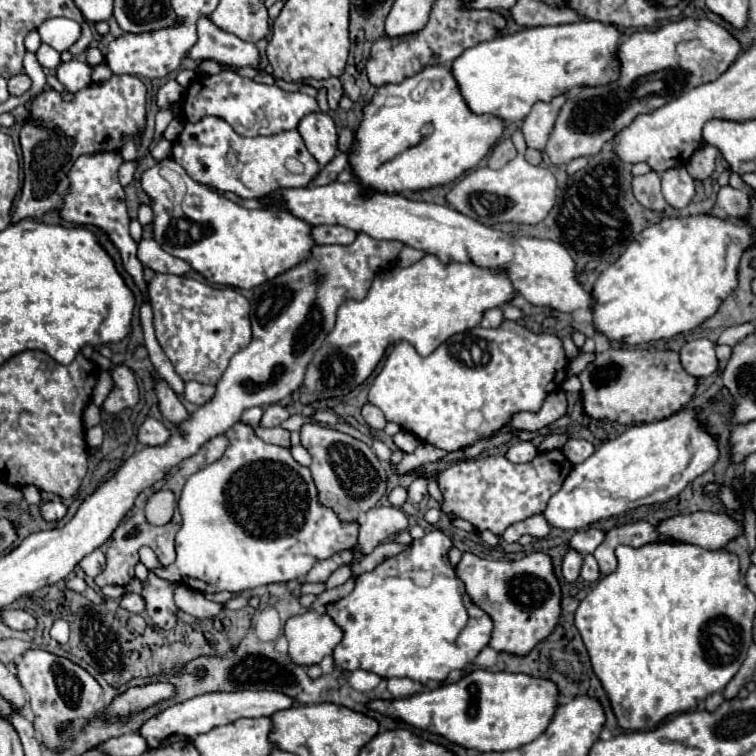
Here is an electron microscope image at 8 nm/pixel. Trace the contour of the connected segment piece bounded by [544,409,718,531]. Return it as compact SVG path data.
M682 409L668 419L634 425L616 439L606 441L584 463L572 467L562 489L550 497L544 517L552 527L578 531L640 505L668 501L708 471L716 459L716 437L710 437L698 425L696 413L690 409Z

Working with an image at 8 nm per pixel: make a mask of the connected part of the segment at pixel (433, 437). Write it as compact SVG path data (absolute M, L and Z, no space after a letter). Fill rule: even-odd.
M504 319L502 327L496 329L474 327L472 331L458 333L444 341L428 357L420 357L406 341L396 343L368 391L368 403L376 405L388 421L414 433L422 443L430 443L444 451L454 451L468 447L482 437L494 435L512 419L514 413L538 411L544 399L558 389L556 379L562 371L566 379L566 365L568 359L564 355L560 337L552 333L532 333L516 321ZM472 411L478 411L482 417L470 417L466 423L466 417Z

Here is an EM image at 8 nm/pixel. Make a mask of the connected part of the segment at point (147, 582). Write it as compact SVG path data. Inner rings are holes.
M148 571L148 577L142 581L142 599L146 603L146 611L150 619L162 627L172 629L176 625L176 611L174 605L174 589L180 583L172 583L166 579L160 579L154 571Z

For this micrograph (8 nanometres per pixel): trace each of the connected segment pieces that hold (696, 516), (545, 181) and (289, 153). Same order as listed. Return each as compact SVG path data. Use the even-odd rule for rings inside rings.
M688 513L676 515L658 525L658 531L684 539L686 543L706 547L710 551L724 549L732 539L744 535L744 523L728 513Z
M524 155L514 157L500 171L490 167L480 167L470 171L466 177L456 181L452 191L448 193L448 203L456 207L460 213L484 223L524 223L536 225L540 223L556 203L558 181L550 169L530 165Z
M204 117L198 123L186 123L184 131L174 141L172 159L180 163L194 181L212 185L222 191L232 191L242 199L272 195L280 187L306 187L310 179L320 171L316 159L308 153L296 129L270 137L242 137L224 119L218 117ZM288 157L296 157L304 163L302 175L286 171L284 161Z

